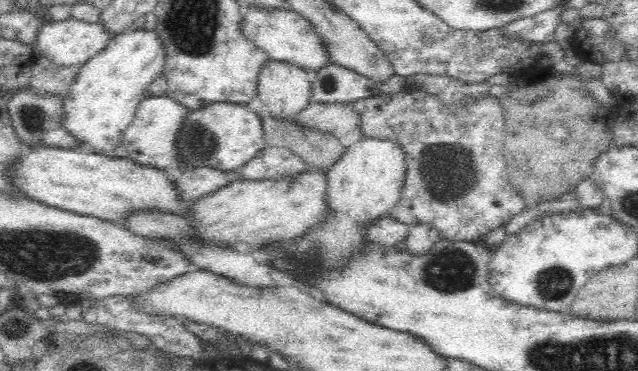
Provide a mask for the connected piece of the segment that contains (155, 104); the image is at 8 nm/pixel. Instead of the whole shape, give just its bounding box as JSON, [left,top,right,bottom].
[121,95,187,181]

